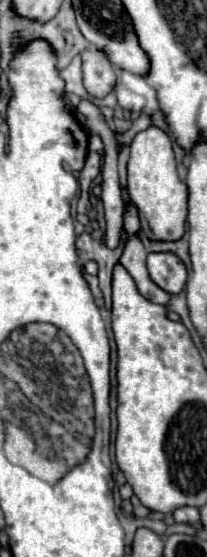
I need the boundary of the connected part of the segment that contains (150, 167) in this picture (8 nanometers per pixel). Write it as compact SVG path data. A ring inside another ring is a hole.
M149 126L147 130L139 132L131 144L127 172L129 172L129 196L139 212L139 222L145 236L149 240L163 240L163 242L181 240L181 236L185 234L185 220L187 220L187 186L179 178L171 138L155 126Z

